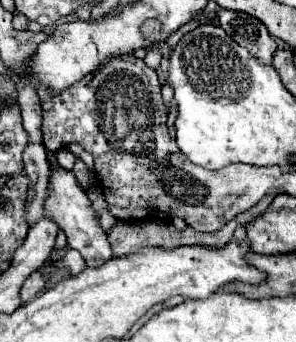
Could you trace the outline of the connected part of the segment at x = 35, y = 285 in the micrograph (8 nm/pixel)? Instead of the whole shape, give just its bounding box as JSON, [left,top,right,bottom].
[22,272,44,302]

